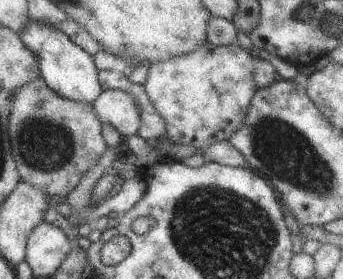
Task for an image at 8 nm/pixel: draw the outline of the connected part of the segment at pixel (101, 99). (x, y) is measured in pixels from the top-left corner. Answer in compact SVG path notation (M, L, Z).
M101 90L90 103L93 113L101 123L113 126L121 137L136 133L139 125L139 99L123 90Z

